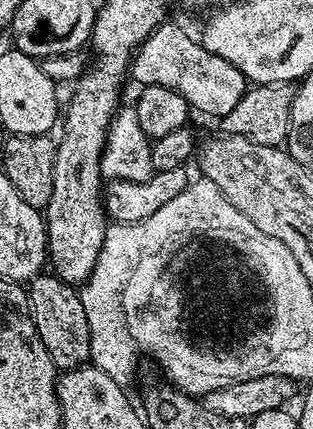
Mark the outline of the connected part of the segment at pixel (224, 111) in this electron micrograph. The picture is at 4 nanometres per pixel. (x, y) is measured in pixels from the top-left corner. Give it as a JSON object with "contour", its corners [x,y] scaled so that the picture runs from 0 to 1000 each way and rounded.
{"contour":[[[527,54],[508,58],[463,96],[438,110],[422,128],[415,179],[438,189],[438,200],[502,198],[543,203],[543,212],[569,212],[588,231],[633,261],[665,273],[709,277],[748,259],[760,231],[786,212],[786,189],[626,189],[626,170],[652,161],[677,161],[690,142],[706,142],[709,128],[684,128],[658,119],[658,110],[636,93],[610,96],[601,77],[575,58]]]}

